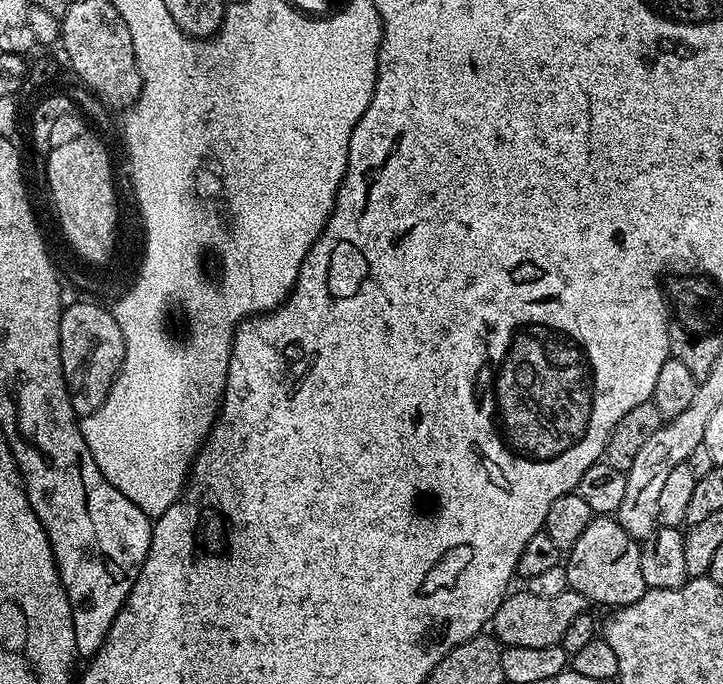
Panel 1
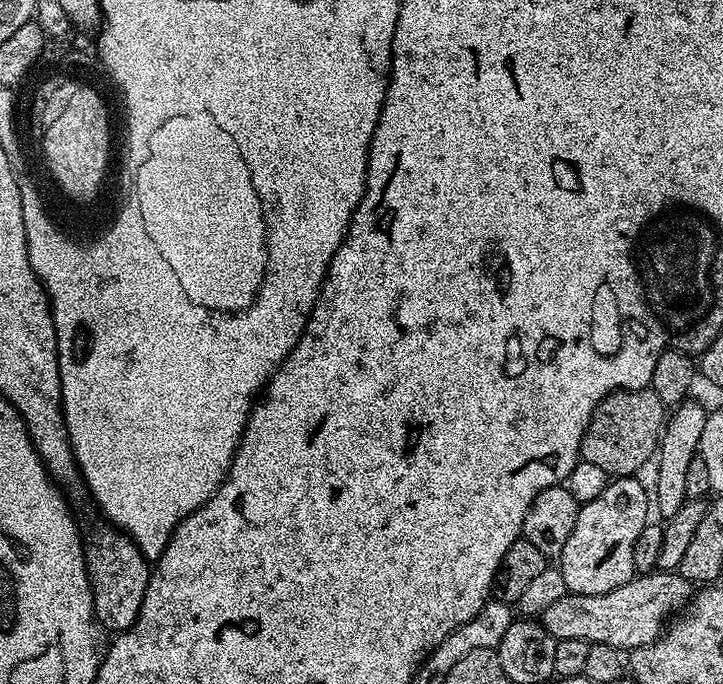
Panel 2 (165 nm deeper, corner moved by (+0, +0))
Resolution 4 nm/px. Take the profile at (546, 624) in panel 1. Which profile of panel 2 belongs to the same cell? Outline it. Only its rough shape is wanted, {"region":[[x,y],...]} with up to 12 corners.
{"region":[[676,570],[546,606],[555,640],[653,644],[694,595]]}

